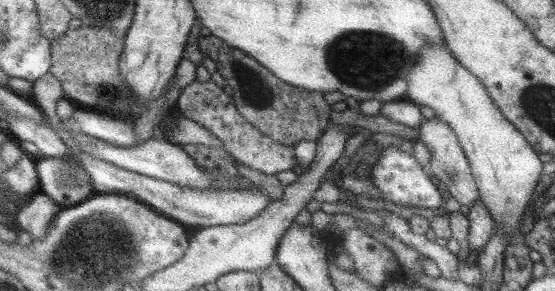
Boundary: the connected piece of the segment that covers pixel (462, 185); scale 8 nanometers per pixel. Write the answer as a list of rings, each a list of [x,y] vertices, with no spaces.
[[[433,116],[424,121],[420,126],[419,133],[420,141],[430,151],[429,174],[435,176],[437,183],[441,184],[450,197],[453,197],[459,204],[466,205],[469,208],[473,206],[478,201],[478,186],[473,174],[470,172],[469,159],[466,157],[454,130],[446,122]]]

